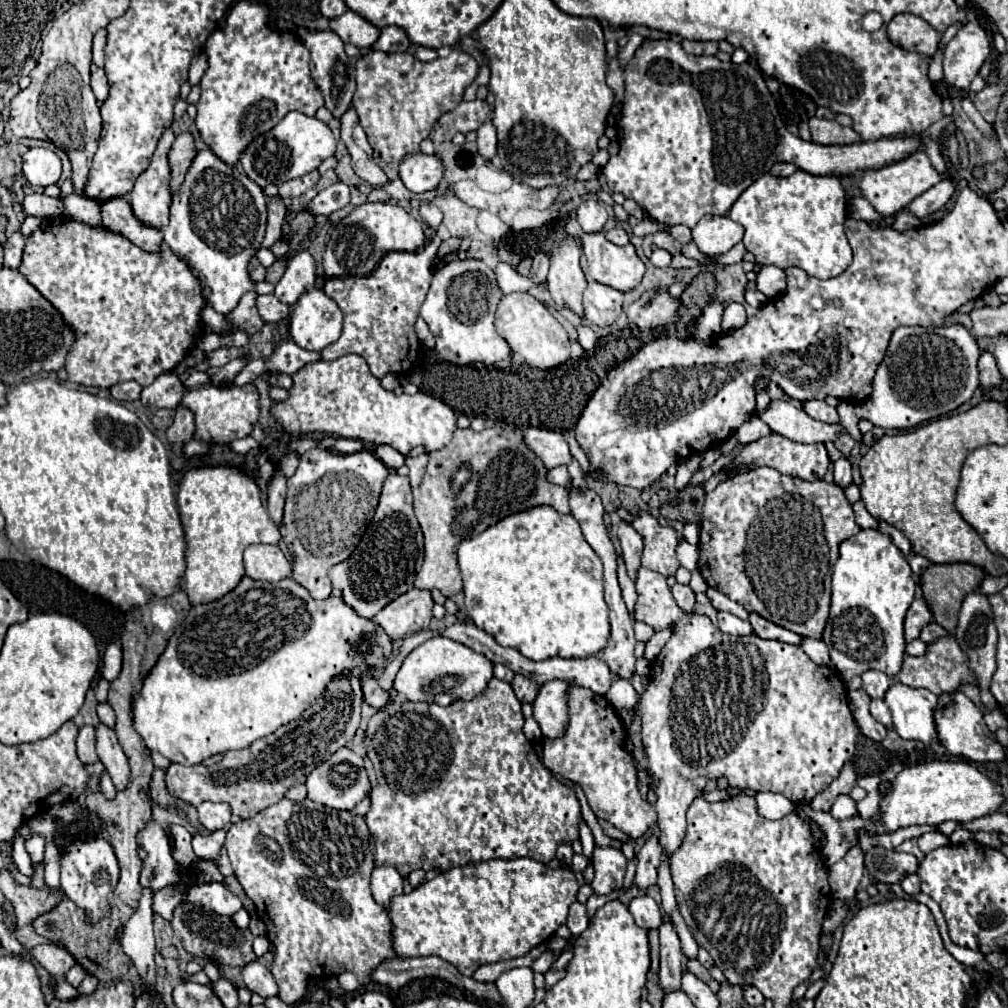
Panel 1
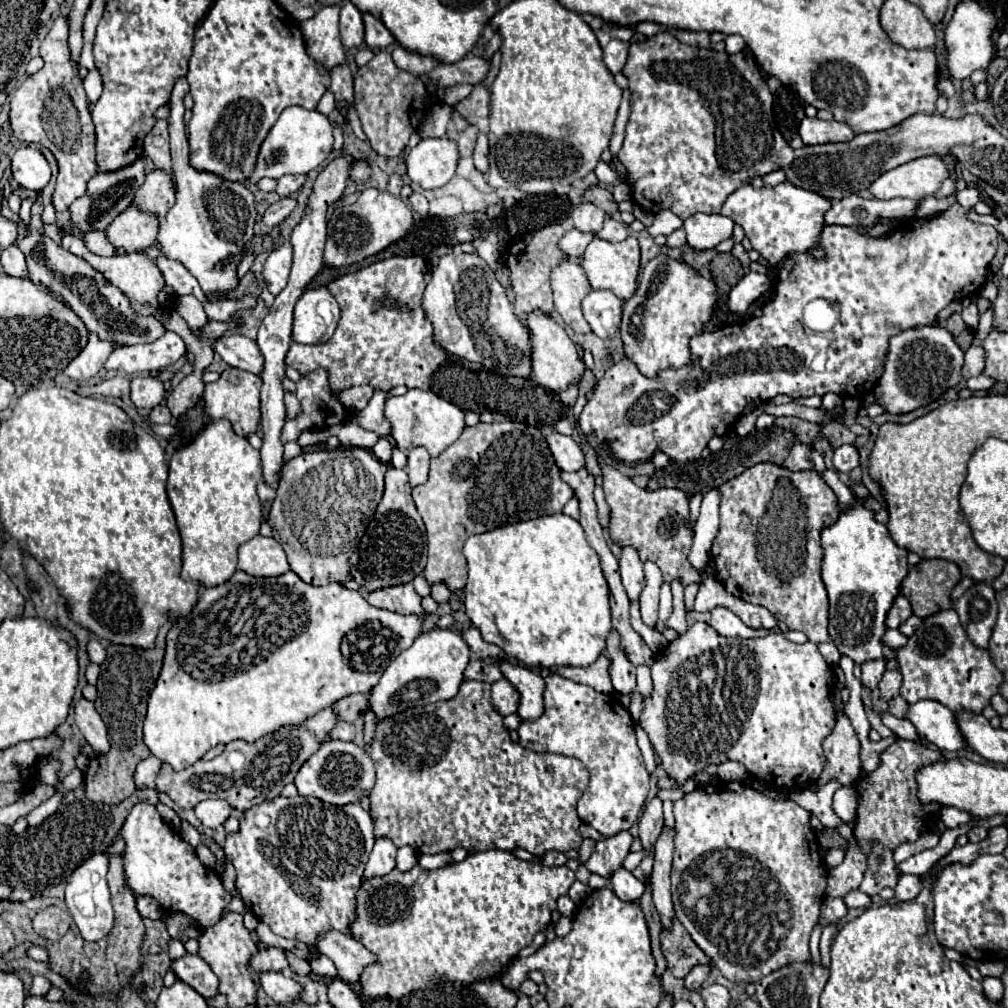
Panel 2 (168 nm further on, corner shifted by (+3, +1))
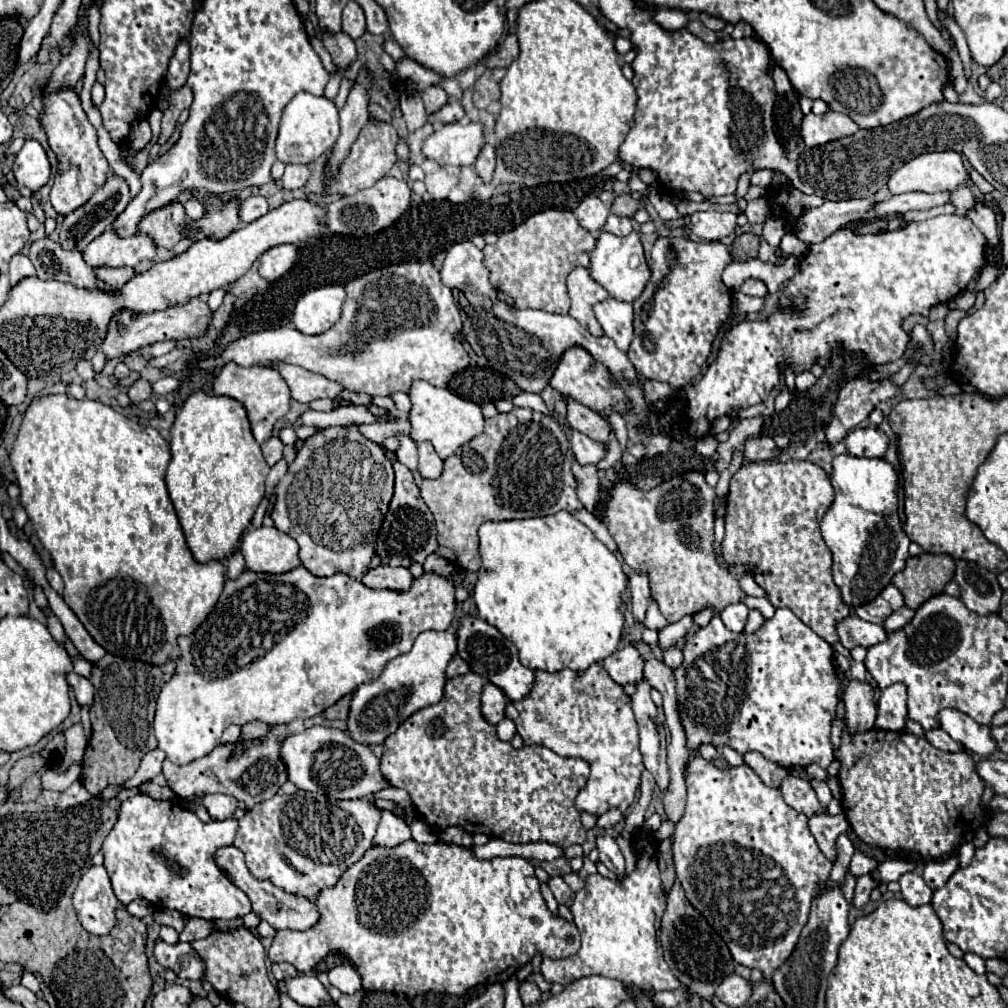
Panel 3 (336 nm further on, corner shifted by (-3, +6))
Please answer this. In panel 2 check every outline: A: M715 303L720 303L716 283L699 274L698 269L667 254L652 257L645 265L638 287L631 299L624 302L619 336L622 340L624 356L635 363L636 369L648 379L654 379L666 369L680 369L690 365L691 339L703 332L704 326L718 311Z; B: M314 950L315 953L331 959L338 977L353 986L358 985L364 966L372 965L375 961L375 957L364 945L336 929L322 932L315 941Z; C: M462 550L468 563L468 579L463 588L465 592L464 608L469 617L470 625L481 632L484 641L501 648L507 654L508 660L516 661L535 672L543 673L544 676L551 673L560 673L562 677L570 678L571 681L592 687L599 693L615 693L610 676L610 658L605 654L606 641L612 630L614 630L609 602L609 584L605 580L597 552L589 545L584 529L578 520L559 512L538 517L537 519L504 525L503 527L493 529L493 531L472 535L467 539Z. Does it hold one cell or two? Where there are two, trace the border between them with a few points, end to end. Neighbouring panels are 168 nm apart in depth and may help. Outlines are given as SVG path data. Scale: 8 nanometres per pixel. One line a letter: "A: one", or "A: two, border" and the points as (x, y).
A: one
B: one
C: two, border (604, 653), (586, 666), (529, 667)

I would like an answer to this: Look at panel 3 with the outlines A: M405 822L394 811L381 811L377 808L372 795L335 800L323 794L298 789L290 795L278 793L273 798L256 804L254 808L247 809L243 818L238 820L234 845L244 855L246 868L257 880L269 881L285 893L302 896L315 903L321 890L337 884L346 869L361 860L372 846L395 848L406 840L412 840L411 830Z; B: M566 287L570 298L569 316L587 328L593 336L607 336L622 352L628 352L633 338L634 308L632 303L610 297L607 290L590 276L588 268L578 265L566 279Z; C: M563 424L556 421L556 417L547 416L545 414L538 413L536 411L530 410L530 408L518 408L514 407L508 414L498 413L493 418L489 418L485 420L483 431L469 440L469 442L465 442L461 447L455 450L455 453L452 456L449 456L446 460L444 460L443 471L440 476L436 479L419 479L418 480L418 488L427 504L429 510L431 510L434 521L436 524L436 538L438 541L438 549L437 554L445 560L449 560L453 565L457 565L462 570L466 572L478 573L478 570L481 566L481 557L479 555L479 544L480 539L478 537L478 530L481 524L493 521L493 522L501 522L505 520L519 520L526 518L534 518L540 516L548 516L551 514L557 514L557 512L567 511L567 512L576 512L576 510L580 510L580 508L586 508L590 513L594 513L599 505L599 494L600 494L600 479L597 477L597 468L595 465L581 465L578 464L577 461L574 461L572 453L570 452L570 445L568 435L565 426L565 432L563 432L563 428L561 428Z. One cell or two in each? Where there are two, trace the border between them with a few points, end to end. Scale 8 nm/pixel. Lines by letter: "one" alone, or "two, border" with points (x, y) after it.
A: two, border (382, 811), (372, 838), (373, 845)
B: two, border (609, 297), (607, 296), (597, 301), (592, 306), (594, 316), (604, 334)
C: two, border (574, 461), (571, 464), (571, 470), (576, 483), (575, 493), (584, 506)

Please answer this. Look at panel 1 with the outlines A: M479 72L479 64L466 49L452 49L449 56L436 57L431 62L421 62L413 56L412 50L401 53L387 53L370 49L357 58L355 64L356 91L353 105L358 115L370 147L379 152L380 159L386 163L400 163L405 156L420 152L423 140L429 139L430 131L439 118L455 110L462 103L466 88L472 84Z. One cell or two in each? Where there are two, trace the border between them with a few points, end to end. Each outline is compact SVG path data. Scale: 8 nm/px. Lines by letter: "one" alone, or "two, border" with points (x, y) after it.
A: one

